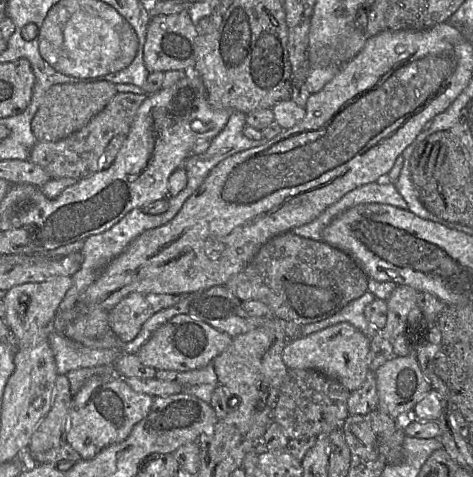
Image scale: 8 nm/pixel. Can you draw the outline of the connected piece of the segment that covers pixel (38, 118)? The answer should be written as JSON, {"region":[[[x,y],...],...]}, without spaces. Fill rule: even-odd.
{"region":[[[105,80],[52,86],[43,96],[32,119],[31,126],[37,141],[57,141],[80,130],[106,107],[117,92],[116,85]]]}

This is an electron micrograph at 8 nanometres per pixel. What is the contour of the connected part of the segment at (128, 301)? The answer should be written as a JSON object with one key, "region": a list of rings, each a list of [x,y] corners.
{"region":[[[130,294],[109,311],[109,326],[119,340],[127,344],[137,336],[142,325],[152,315],[174,306],[181,297],[177,294]]]}

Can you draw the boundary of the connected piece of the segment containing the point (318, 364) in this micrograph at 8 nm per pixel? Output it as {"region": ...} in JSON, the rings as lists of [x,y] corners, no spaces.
{"region":[[[341,322],[287,342],[283,362],[288,369],[311,369],[321,372],[353,392],[364,384],[374,355],[370,339],[353,325]]]}

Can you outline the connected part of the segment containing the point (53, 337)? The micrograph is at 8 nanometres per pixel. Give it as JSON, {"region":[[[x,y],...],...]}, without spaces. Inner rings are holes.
{"region":[[[52,331],[48,337],[54,353],[57,373],[67,375],[68,372],[80,368],[101,365],[113,365],[122,355],[121,350],[92,349],[65,337],[62,333]]]}

